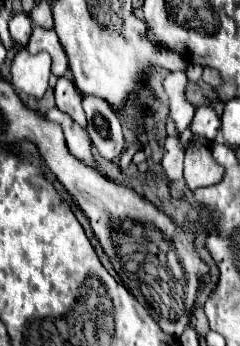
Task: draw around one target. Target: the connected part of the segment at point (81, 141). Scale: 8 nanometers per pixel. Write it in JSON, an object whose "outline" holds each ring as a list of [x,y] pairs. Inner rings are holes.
{"outline":[[[49,108],[43,116],[63,128],[65,142],[67,142],[67,148],[69,148],[71,154],[79,156],[79,160],[83,160],[85,164],[91,164],[93,168],[97,168],[97,164],[93,160],[93,154],[91,154],[91,140],[87,136],[85,128],[75,124],[75,120],[71,120],[71,116],[61,112],[59,108]]]}

